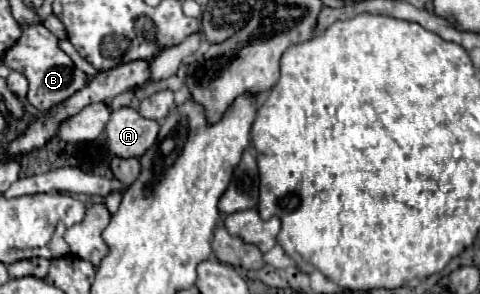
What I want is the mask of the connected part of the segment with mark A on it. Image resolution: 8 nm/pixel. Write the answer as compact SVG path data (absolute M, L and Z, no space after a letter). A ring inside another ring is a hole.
M130 107L112 111L112 117L106 125L108 149L122 159L142 157L144 151L148 151L148 147L152 147L156 141L156 135L158 123L144 119L136 109Z

